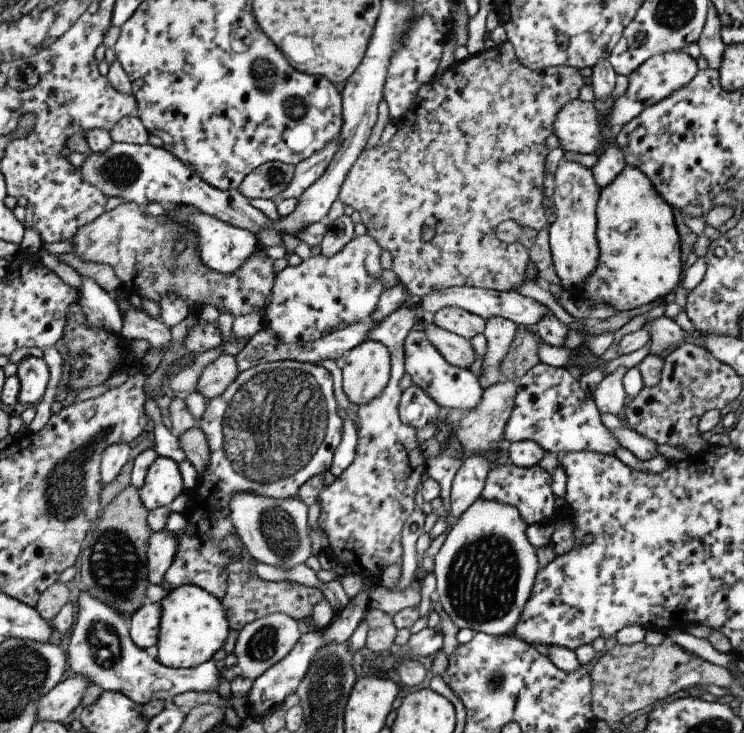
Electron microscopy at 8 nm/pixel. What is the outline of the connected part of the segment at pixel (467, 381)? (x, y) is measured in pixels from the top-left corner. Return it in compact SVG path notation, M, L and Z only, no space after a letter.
M412 330L404 342L404 354L406 354L404 367L405 373L410 376L416 386L420 386L426 394L430 394L436 404L442 408L458 408L470 412L476 410L482 402L485 388L478 377L466 369L457 368L449 364L440 352L430 344L424 330Z

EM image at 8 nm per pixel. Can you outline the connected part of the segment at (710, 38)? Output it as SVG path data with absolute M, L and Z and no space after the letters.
M710 4L706 24L697 43L700 46L701 56L708 62L708 69L716 70L716 72L719 72L722 66L722 56L726 50L726 45L721 40L720 28L722 24L718 20L718 14L714 6Z

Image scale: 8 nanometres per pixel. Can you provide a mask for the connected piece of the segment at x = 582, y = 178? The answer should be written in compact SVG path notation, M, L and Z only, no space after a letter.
M561 160L554 172L556 188L551 202L556 207L556 221L549 224L549 244L556 275L564 290L578 286L596 270L600 258L597 244L598 200L600 186L594 179L594 172L578 162Z

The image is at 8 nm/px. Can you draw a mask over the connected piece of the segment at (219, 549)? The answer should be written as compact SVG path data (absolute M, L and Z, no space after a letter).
M294 360L259 363L257 366L240 372L224 394L208 399L206 410L197 422L197 427L206 434L210 446L210 464L206 476L199 476L191 490L186 510L181 514L188 520L186 528L174 533L181 544L176 558L160 586L164 590L176 590L180 586L195 585L214 598L222 601L227 592L229 572L226 566L238 560L242 552L241 539L236 534L232 520L228 516L228 502L238 492L252 492L268 498L298 498L298 490L312 476L330 470L334 452L343 437L343 421L338 416L337 401L334 395L333 379L323 366Z

